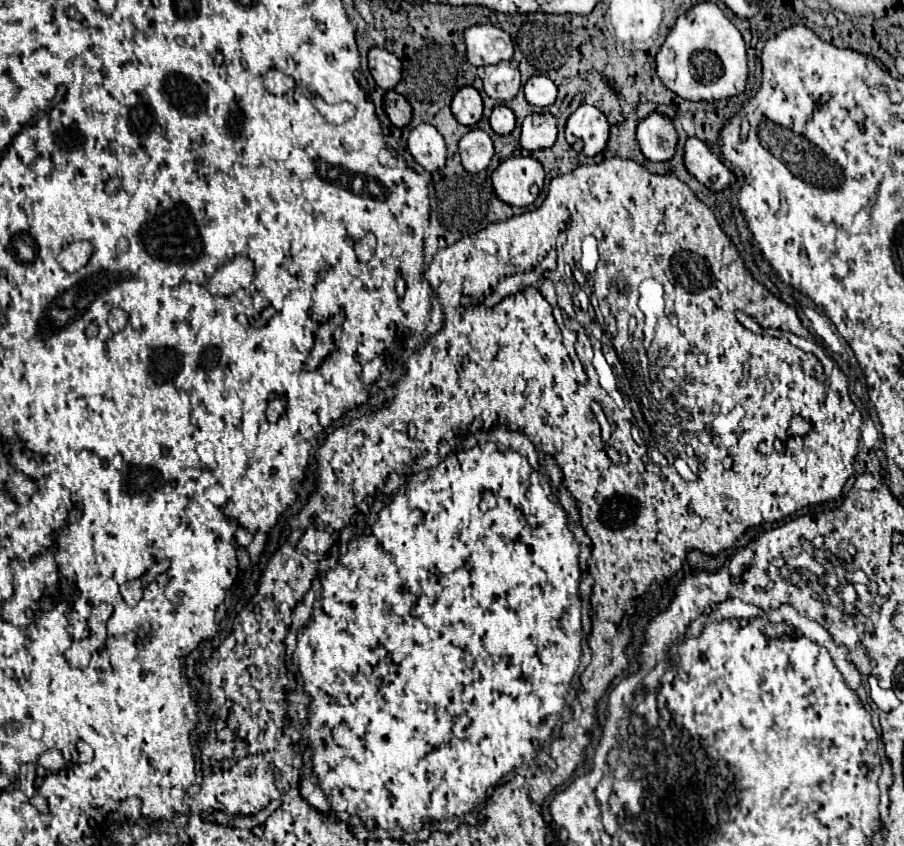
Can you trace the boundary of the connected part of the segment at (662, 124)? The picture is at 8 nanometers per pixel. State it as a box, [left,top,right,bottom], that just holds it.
[635,114,677,162]

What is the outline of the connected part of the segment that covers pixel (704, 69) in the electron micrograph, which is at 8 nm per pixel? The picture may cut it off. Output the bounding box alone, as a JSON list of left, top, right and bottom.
[657,2,747,100]

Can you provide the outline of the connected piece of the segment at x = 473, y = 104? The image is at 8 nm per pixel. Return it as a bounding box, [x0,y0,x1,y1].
[451,86,483,126]

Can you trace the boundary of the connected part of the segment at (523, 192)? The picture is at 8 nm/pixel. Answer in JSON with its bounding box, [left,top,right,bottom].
[491,156,543,206]

